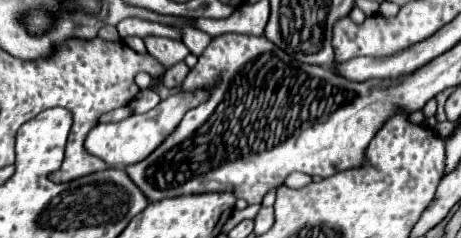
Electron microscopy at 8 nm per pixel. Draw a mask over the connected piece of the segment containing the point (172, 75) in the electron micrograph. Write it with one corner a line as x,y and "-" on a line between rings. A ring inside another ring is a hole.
178,62
178,64
170,66
170,68
164,72
164,76
162,76
162,84
164,84
166,88
170,88
170,90
178,90
178,88
182,86
182,80
186,78
188,70
190,70
190,68
188,68
184,62

